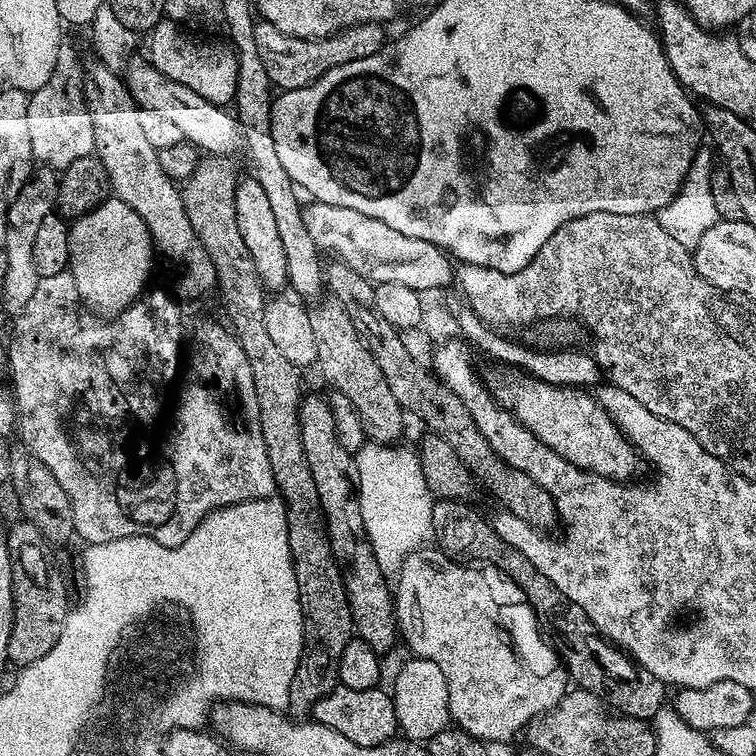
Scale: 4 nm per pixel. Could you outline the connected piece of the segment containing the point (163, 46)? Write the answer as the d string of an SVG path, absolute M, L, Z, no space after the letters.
M165 18L152 29L152 55L150 61L168 79L188 86L195 93L221 106L228 106L236 99L236 79L238 78L238 58L231 43L220 40L199 40L172 19Z

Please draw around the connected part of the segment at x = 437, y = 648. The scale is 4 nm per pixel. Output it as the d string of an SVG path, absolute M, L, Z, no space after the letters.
M427 548L411 552L395 577L396 584L394 580L399 635L403 643L404 640L408 643L413 657L434 662L438 670L442 670L450 698L450 717L455 727L469 732L477 740L512 742L520 731L521 735L541 716L547 716L569 691L568 669L564 667L560 653L538 627L534 609L527 602L507 604L500 597L500 592L510 588L510 584L499 568L457 562L443 550Z

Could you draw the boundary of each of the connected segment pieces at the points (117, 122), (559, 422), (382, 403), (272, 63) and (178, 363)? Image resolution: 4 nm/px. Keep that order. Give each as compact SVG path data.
M103 62L95 63L84 68L84 97L90 110L90 122L94 122L94 154L106 170L111 191L142 218L152 236L153 245L184 267L186 291L213 291L216 273L196 242L177 181L164 173L158 162L158 149L150 146L146 138L140 124L141 108L131 96L125 77Z
M504 370L490 380L490 392L496 403L508 409L516 417L519 424L524 424L534 435L539 438L550 450L557 452L562 458L566 458L574 466L578 466L587 472L593 472L604 476L607 480L628 482L633 479L632 471L636 468L638 453L632 447L632 441L621 432L619 425L610 418L610 414L599 402L595 395L583 387L560 387L550 385L546 381L536 380L532 375L524 375L516 370Z
M335 298L321 299L311 309L310 326L314 326L314 338L318 342L318 358L315 367L320 368L324 380L332 392L341 392L350 398L350 406L359 414L361 422L373 437L384 442L396 442L404 432L406 413L394 398L382 370L378 370L378 362L374 362L374 354L370 354L367 344L360 337L356 324L350 318L344 303Z
M260 22L256 25L256 41L262 54L262 62L266 66L266 74L273 85L289 92L312 84L322 73L330 70L333 64L345 64L379 52L386 44L382 29L380 24L358 24L355 28L349 28L327 40L303 40L278 30L278 26Z
M68 270L40 277L38 287L34 289L34 294L30 298L30 302L26 302L26 310L22 310L21 313L14 316L14 323L10 328L12 341L7 341L6 347L8 349L7 375L9 377L12 376L12 380L10 379L10 391L14 397L18 413L18 436L21 436L28 443L25 444L27 449L42 461L46 468L54 474L54 478L58 478L58 486L62 486L62 490L66 490L66 494L70 498L72 513L74 514L75 535L77 537L81 536L84 542L88 544L105 544L106 542L114 542L118 538L126 538L127 536L150 536L162 546L173 548L181 544L210 513L217 512L220 508L229 508L231 504L246 504L253 500L266 500L276 492L274 474L270 470L270 458L266 454L264 440L261 438L259 431L257 431L258 398L254 394L254 374L250 374L250 362L246 362L246 354L242 350L240 343L236 340L235 335L223 323L221 324L215 324L214 321L207 320L204 316L192 317L190 313L183 312L180 309L179 302L170 293L163 292L160 288L154 289L153 292L149 292L149 290L145 291L129 304L127 308L123 308L115 314L101 314L85 303L85 300L78 292L78 286L75 285L72 273Z

